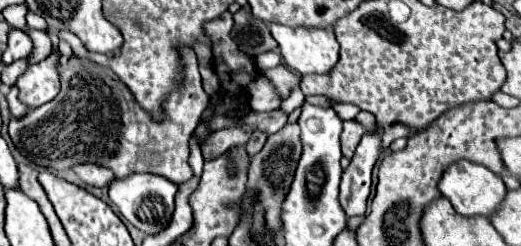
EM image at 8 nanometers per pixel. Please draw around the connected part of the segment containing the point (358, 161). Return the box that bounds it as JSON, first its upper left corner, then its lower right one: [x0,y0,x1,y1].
[339,126,385,218]

